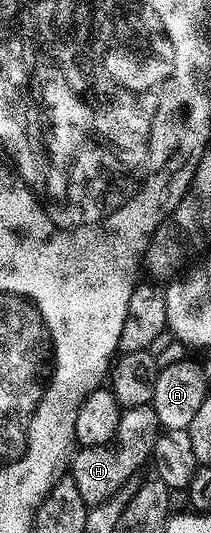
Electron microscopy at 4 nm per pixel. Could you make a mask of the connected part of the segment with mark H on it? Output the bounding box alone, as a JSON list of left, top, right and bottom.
[70,406,161,507]

